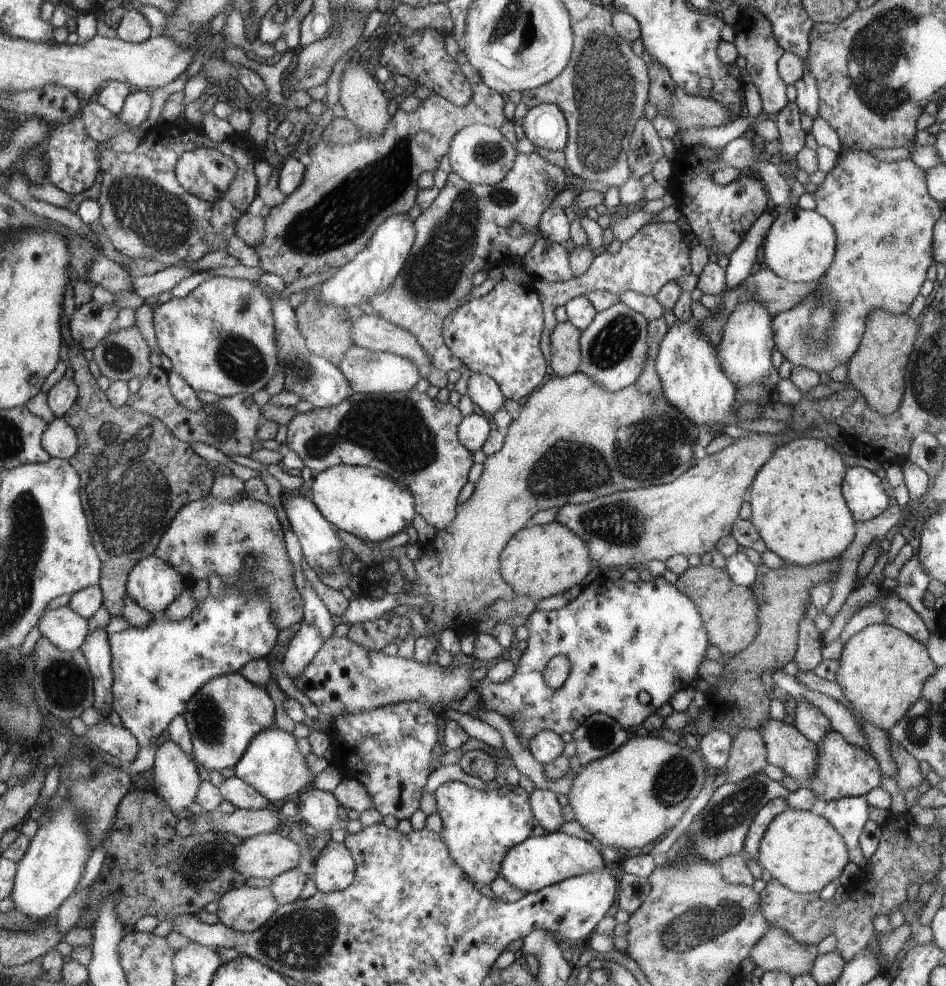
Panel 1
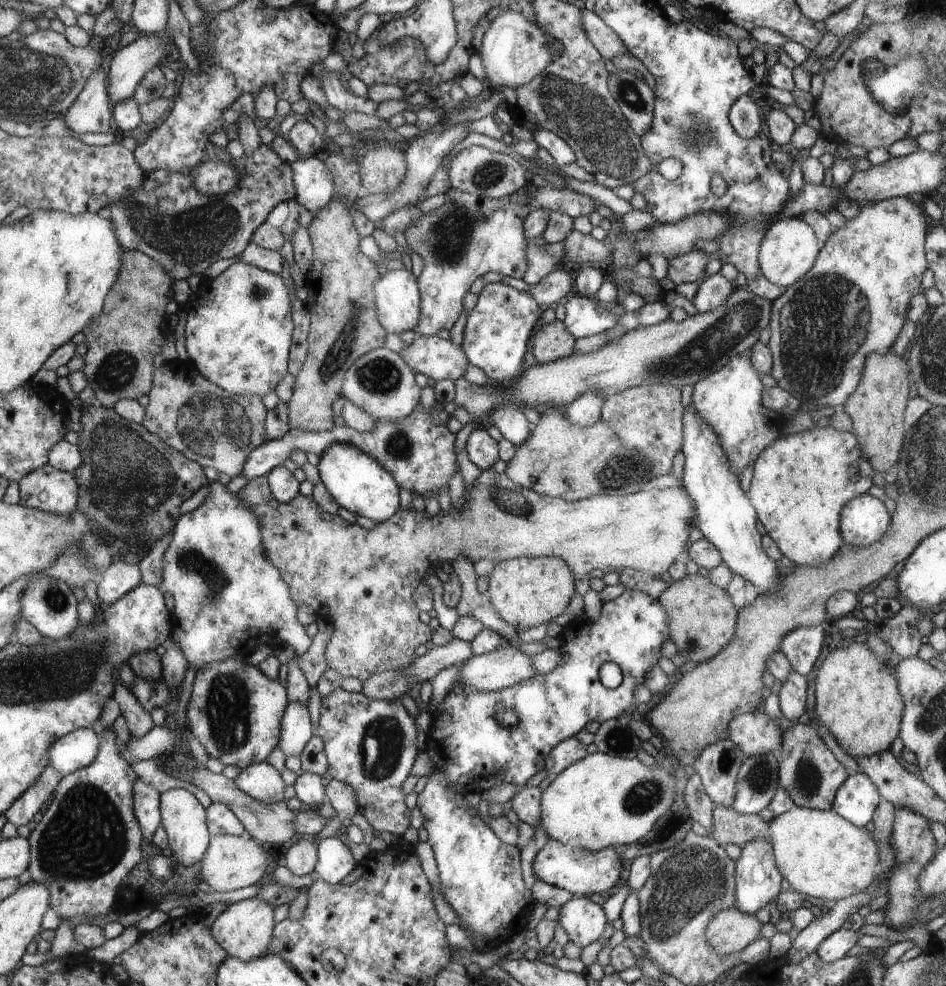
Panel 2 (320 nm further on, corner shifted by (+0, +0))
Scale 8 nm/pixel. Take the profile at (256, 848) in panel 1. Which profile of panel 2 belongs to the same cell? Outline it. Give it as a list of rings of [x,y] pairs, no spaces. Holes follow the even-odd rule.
[[[244,834],[242,836],[234,835],[212,835],[209,842],[209,848],[205,852],[204,858],[201,860],[203,881],[209,886],[209,890],[214,893],[224,893],[229,890],[238,890],[252,884],[258,884],[266,874],[268,868],[274,863],[274,852],[270,847],[263,845],[258,840]]]

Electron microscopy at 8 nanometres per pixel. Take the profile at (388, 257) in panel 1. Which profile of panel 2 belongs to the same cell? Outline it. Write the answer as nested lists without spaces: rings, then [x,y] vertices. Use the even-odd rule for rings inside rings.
[[[404,270],[387,272],[376,284],[376,305],[381,324],[387,332],[400,335],[405,330],[415,330],[418,321],[421,319],[421,302],[418,294],[418,283],[416,278]]]

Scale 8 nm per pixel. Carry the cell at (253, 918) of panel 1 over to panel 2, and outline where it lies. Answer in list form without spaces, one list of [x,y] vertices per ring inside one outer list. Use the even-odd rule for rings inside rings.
[[[258,897],[241,900],[229,904],[227,909],[216,917],[210,932],[213,933],[214,940],[227,952],[228,957],[248,962],[269,952],[273,928],[276,926],[274,911],[274,906]]]

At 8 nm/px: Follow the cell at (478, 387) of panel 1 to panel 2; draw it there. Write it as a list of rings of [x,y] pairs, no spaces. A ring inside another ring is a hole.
[[[514,404],[500,405],[489,416],[488,424],[494,424],[504,439],[520,446],[530,436],[532,424],[526,419],[522,408]]]

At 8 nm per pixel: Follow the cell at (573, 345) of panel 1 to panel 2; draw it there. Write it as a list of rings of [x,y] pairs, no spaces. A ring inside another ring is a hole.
[[[556,319],[541,325],[534,333],[532,356],[536,363],[553,363],[576,352],[576,338],[568,332],[565,324]]]

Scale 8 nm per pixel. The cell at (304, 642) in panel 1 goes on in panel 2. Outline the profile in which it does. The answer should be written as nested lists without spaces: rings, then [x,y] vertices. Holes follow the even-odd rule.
[[[289,701],[284,714],[278,748],[286,756],[300,756],[308,741],[314,736],[315,727],[310,721],[306,705]]]

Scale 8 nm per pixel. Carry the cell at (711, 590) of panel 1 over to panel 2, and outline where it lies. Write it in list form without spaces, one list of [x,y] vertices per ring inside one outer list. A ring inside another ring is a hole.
[[[687,574],[683,579],[673,581],[657,599],[666,608],[669,640],[676,645],[677,654],[689,660],[691,666],[714,658],[734,640],[740,611],[729,593],[708,577]]]

